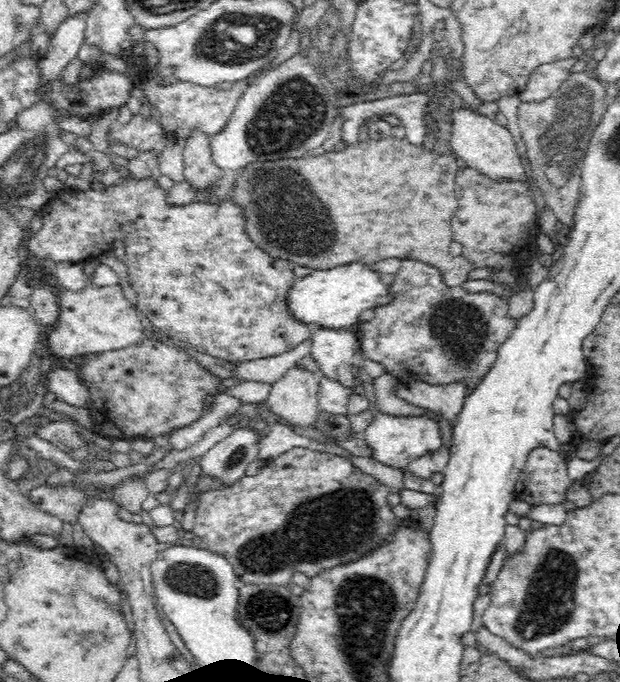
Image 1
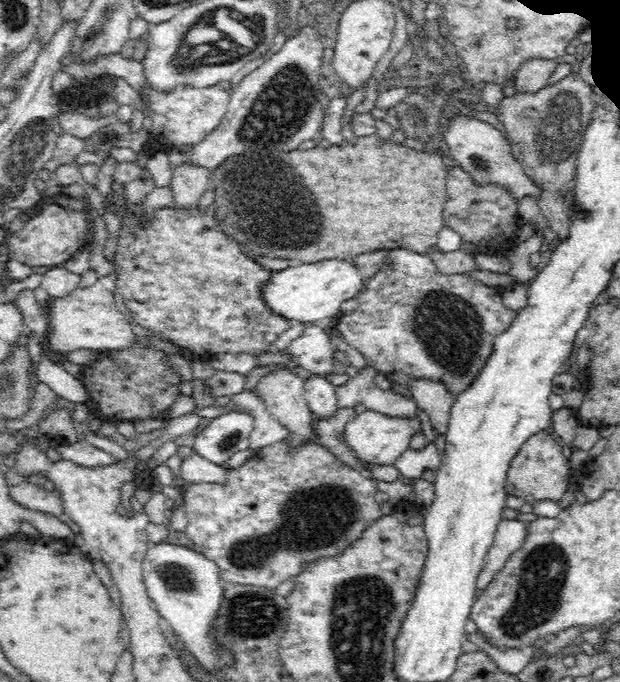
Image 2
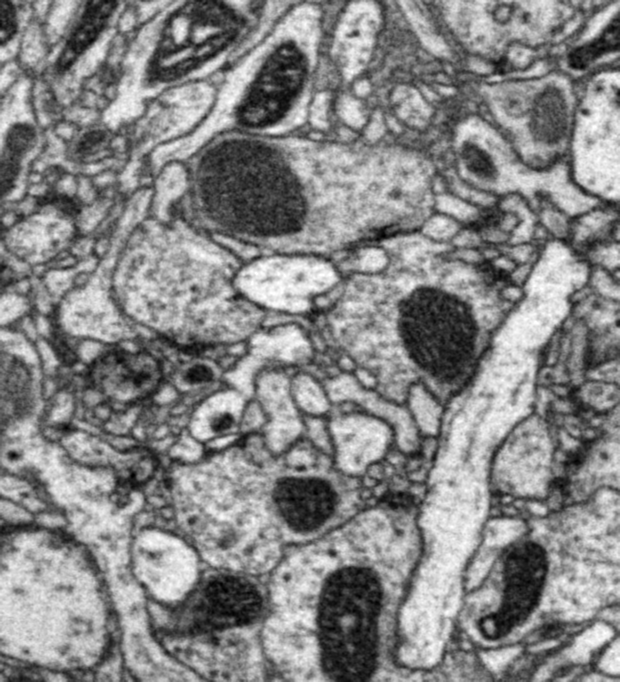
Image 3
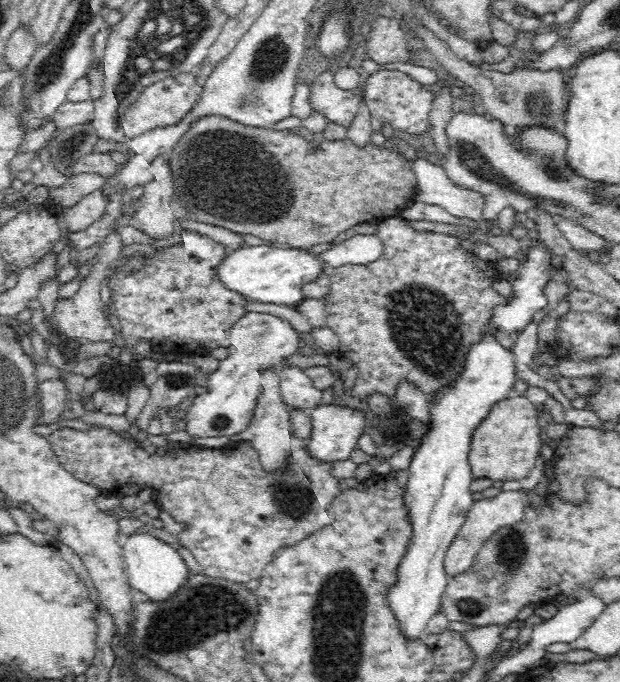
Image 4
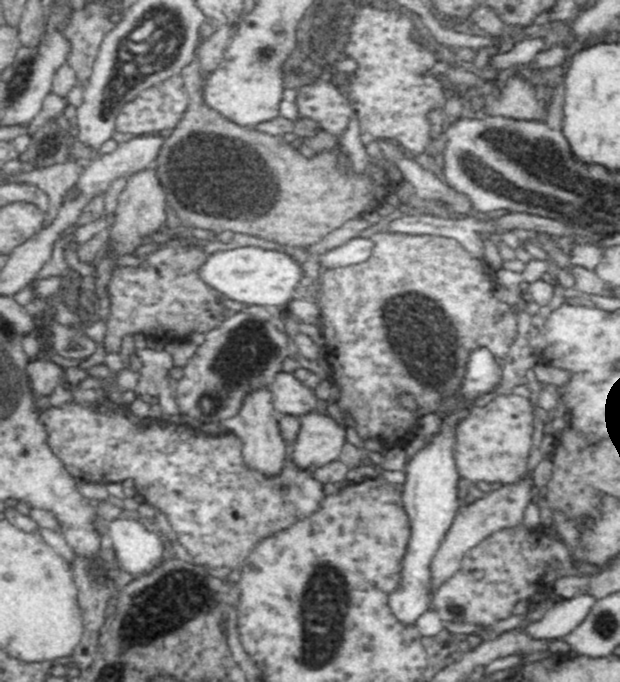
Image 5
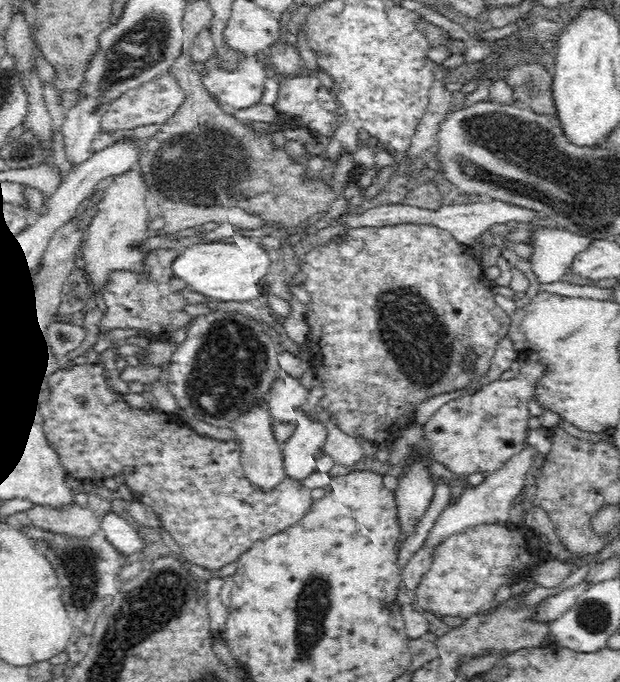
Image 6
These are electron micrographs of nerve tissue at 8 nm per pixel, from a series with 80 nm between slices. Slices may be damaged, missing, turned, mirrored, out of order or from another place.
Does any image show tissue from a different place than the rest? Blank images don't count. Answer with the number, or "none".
none

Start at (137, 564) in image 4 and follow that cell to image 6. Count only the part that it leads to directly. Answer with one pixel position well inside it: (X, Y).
(126, 538)

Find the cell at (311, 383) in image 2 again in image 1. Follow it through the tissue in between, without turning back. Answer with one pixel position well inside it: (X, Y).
(333, 398)

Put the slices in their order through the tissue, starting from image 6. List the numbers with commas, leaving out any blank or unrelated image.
6, 5, 4, 3, 2, 1

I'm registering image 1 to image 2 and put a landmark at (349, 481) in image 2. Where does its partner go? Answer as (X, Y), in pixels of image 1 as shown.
(349, 480)

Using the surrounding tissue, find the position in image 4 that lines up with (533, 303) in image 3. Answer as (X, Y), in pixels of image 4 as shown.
(526, 301)

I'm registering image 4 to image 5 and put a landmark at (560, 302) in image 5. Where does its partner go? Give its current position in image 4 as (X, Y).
(557, 295)

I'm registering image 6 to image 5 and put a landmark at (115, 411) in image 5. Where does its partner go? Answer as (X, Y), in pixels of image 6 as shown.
(118, 414)

